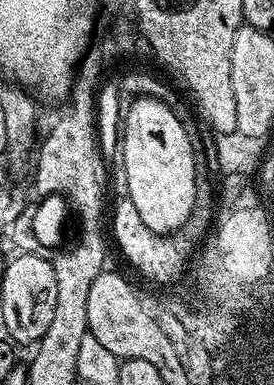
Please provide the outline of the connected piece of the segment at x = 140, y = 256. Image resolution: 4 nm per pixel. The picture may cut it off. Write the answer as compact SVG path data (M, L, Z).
M204 174L201 178L202 199L194 199L198 204L198 211L192 209L190 220L187 221L185 227L173 236L164 236L158 234L157 231L149 231L144 225L144 221L140 221L140 213L136 213L136 205L132 205L129 197L119 198L114 207L114 239L112 235L112 243L122 250L122 255L143 275L146 279L151 279L154 283L163 283L170 285L172 276L176 275L178 268L182 265L182 260L191 262L192 256L195 254L196 248L203 242L202 238L206 235L206 230L211 230L212 220L215 218L216 211L210 208L210 203L216 199L216 191L212 186L212 179L209 174Z

